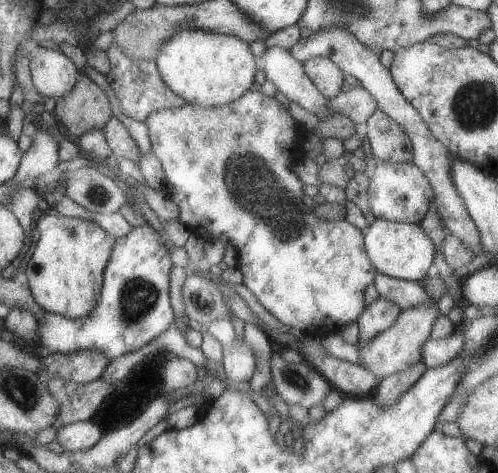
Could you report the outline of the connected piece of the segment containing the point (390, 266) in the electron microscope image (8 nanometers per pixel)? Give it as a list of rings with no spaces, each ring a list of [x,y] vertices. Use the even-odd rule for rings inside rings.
[[[376,219],[364,233],[365,250],[377,273],[404,281],[422,282],[434,263],[437,249],[420,223]]]

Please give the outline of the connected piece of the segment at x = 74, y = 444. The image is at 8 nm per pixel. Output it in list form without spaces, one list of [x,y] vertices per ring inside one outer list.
[[[79,421],[57,430],[57,440],[67,452],[88,451],[103,438],[98,423]]]

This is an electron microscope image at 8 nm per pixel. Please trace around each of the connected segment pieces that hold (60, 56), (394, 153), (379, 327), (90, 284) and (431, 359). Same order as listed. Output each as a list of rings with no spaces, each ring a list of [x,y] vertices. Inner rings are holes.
[[[40,47],[38,50],[35,50],[30,62],[30,69],[34,87],[38,89],[38,93],[44,97],[52,96],[55,100],[71,92],[81,78],[78,68],[76,68],[74,62],[68,56],[65,56],[62,51],[48,50],[48,48]]]
[[[377,109],[367,121],[366,135],[376,159],[388,163],[413,163],[413,145],[408,134]]]
[[[380,296],[375,302],[367,305],[357,321],[360,330],[358,348],[372,337],[393,326],[401,312],[398,304]]]
[[[53,209],[41,213],[36,222],[40,238],[34,246],[34,252],[28,255],[30,261],[23,276],[34,301],[44,311],[57,313],[70,319],[90,315],[96,307],[97,296],[103,286],[104,270],[110,261],[117,240],[107,234],[96,222],[79,217],[61,216]]]
[[[464,320],[455,332],[444,339],[430,338],[423,346],[421,360],[427,368],[435,368],[449,363],[463,352],[465,331],[468,321]]]

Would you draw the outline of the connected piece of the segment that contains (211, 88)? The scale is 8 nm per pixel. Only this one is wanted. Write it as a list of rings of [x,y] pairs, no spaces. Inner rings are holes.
[[[179,29],[170,39],[166,39],[160,46],[158,53],[156,54],[155,64],[158,66],[162,81],[170,88],[171,92],[174,92],[178,97],[181,97],[186,103],[197,105],[200,107],[218,107],[225,106],[230,102],[236,101],[240,96],[243,96],[250,90],[254,84],[254,77],[258,69],[258,62],[254,57],[254,54],[250,51],[250,46],[244,40],[237,38],[236,36],[224,35],[204,31],[201,29]]]

